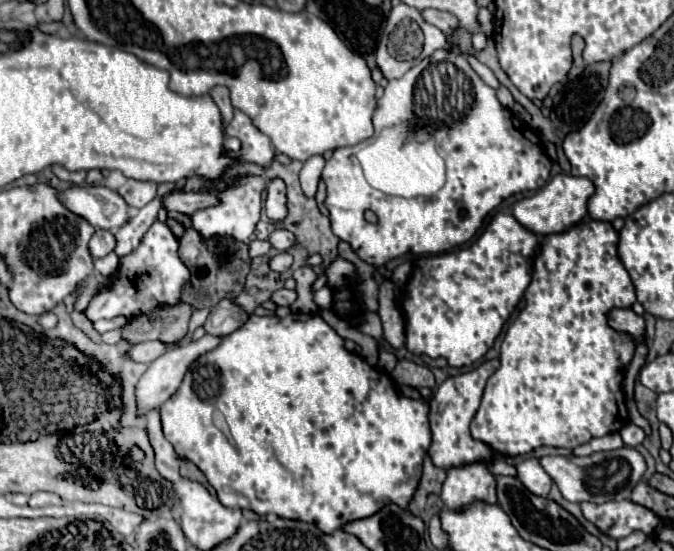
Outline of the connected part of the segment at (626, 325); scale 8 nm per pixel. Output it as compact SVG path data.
M615 308L611 310L609 314L609 326L617 332L625 332L629 336L633 336L635 344L641 344L643 342L643 336L645 336L645 320L643 316L637 316L631 308Z

